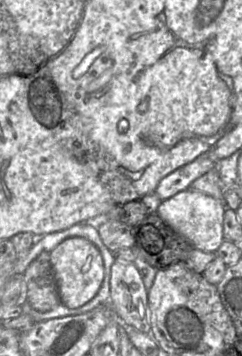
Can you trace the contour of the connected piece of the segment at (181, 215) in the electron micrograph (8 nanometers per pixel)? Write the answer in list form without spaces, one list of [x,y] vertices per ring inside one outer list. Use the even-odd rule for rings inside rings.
[[[193,187],[182,190],[162,201],[156,213],[195,248],[216,252],[224,238],[223,220],[226,206],[218,200]]]

